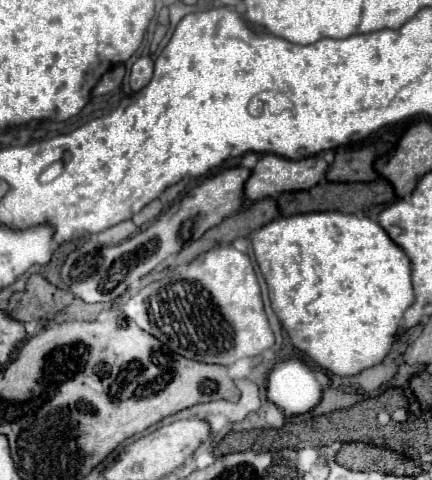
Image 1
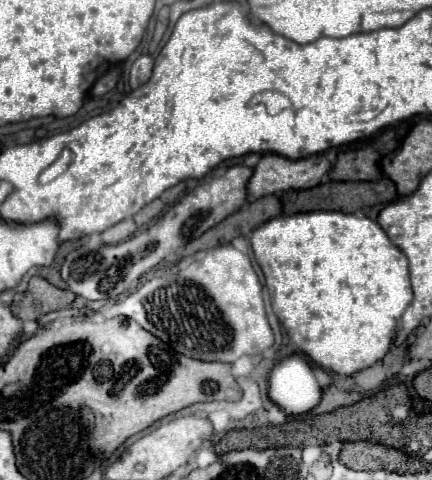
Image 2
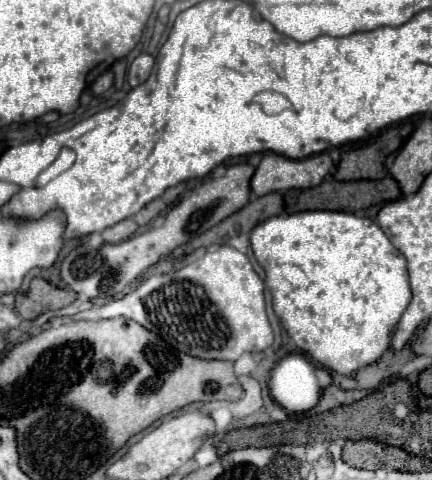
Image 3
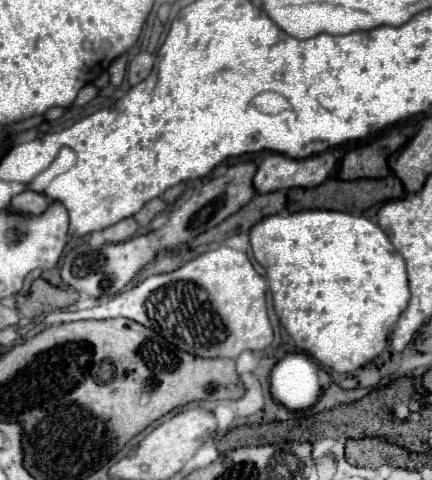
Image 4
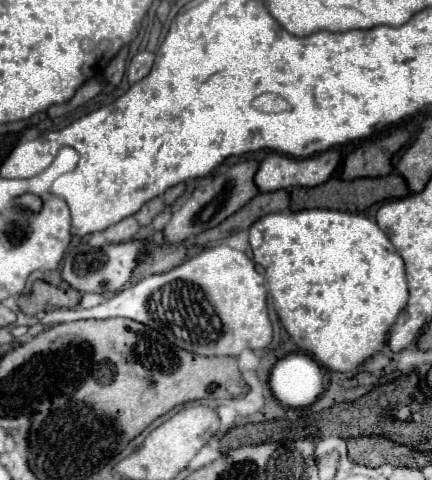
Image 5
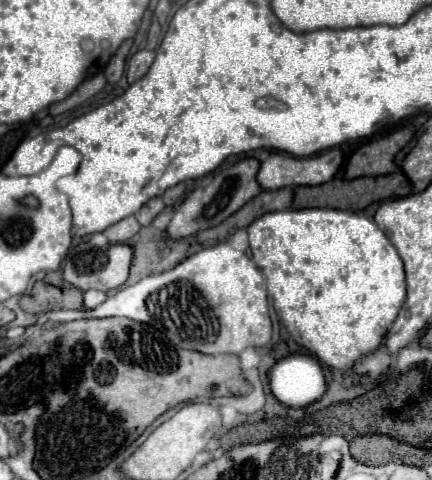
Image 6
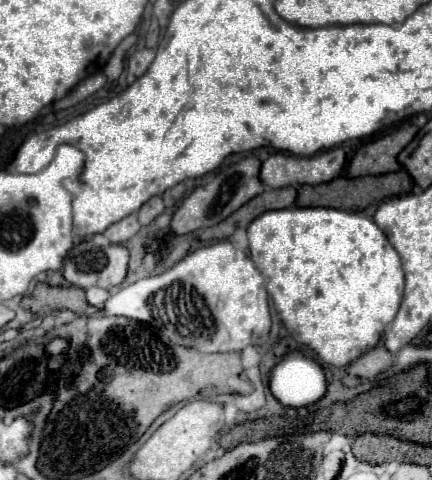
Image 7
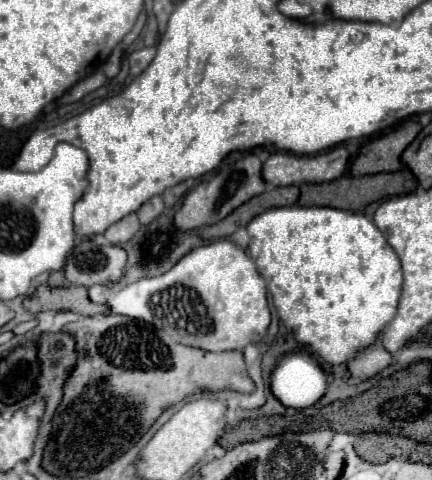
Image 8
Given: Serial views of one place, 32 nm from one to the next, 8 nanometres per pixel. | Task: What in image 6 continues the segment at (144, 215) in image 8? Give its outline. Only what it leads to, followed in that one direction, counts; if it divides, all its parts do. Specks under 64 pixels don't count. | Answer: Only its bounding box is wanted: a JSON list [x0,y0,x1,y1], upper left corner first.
[136,198,164,226]

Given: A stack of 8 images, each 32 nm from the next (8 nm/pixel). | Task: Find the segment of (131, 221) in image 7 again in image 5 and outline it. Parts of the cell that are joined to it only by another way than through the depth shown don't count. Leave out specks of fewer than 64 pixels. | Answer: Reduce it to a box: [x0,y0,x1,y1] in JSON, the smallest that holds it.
[104,216,140,242]

